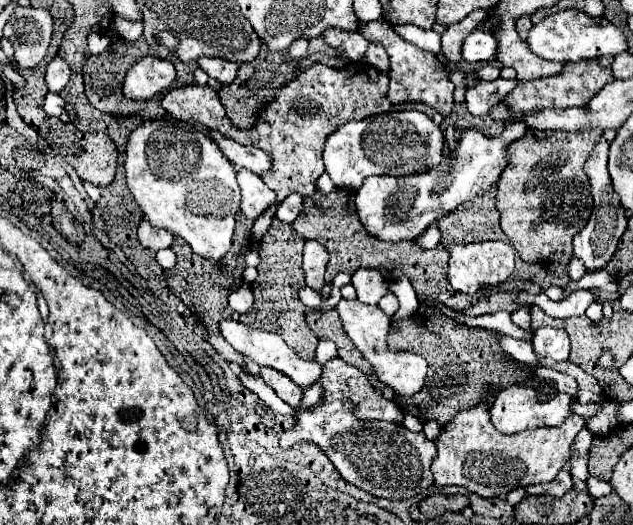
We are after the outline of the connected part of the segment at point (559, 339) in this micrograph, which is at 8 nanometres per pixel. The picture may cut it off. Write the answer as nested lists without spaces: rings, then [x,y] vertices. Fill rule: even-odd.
[[[543,327],[533,333],[533,351],[543,357],[551,357],[553,361],[569,359],[569,337],[561,329]]]

